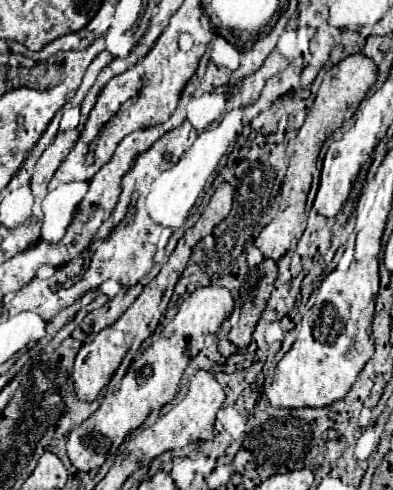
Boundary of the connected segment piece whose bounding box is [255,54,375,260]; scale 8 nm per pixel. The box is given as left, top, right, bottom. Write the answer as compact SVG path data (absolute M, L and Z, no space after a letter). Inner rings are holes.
M353 54L331 66L321 82L321 88L317 92L313 110L307 114L305 124L301 126L295 142L295 154L289 160L289 168L281 185L281 202L277 216L261 230L261 234L255 240L255 246L263 252L265 258L279 260L289 248L297 244L301 234L307 226L307 196L311 188L313 175L317 172L317 160L323 146L323 142L337 130L345 120L349 120L359 102L365 98L367 90L375 84L375 64L365 54Z

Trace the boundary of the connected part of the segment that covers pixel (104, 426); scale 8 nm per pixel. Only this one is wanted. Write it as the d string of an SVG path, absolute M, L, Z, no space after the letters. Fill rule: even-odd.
M199 286L179 306L179 312L163 328L155 344L151 344L141 354L141 358L129 366L115 392L107 394L99 410L71 430L67 440L67 454L77 470L89 472L91 468L99 468L107 460L107 456L117 452L129 432L139 428L153 410L161 410L175 398L181 376L191 360L191 350L195 350L195 346L203 346L209 334L211 338L217 334L219 326L231 316L233 306L235 302L231 292L221 286Z

